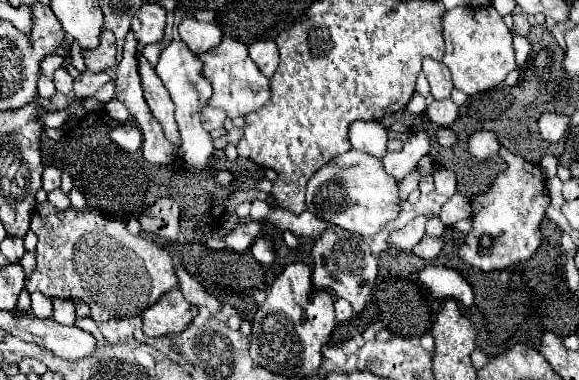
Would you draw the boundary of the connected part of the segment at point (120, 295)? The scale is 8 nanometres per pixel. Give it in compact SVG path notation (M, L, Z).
M44 202L36 206L30 230L38 236L36 270L30 280L26 280L24 288L28 292L42 292L50 298L80 298L90 306L90 318L96 322L110 320L112 316L140 316L138 288L178 288L174 262L166 250L154 240L132 236L124 222L104 218L96 210L78 212L70 208L60 212L50 202Z

